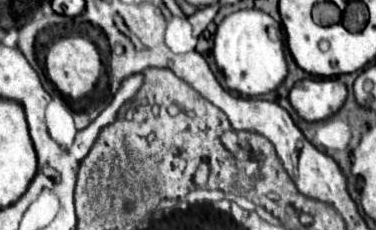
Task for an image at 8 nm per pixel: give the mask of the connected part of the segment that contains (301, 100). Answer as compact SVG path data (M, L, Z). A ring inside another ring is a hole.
M302 79L290 91L290 103L306 121L332 117L346 101L346 87L336 79Z

